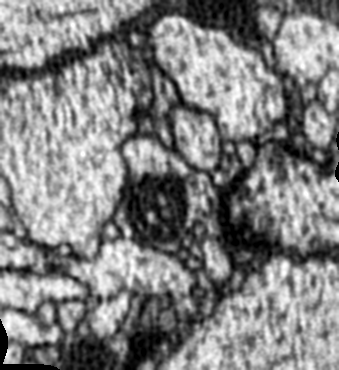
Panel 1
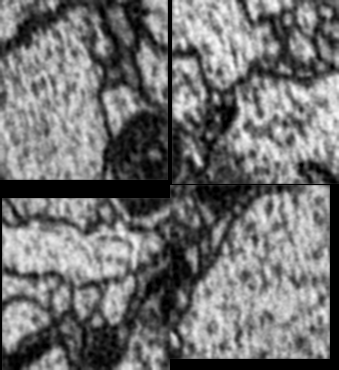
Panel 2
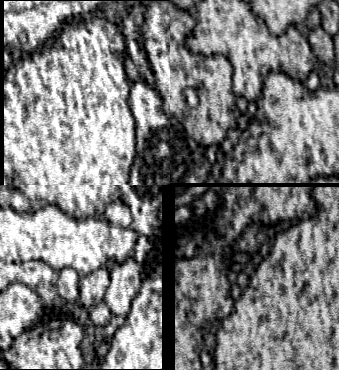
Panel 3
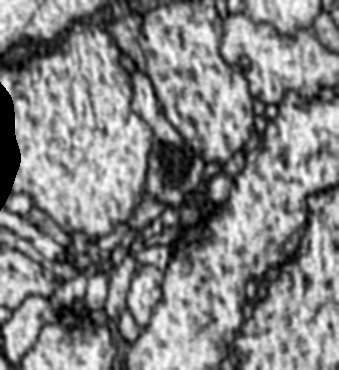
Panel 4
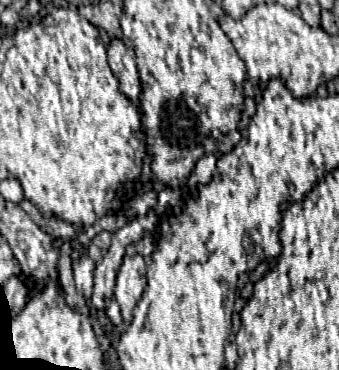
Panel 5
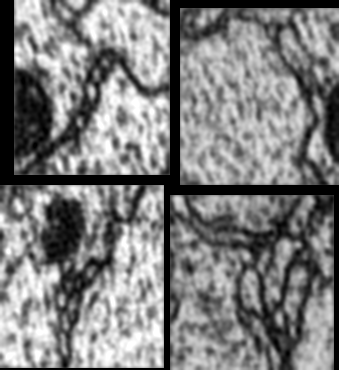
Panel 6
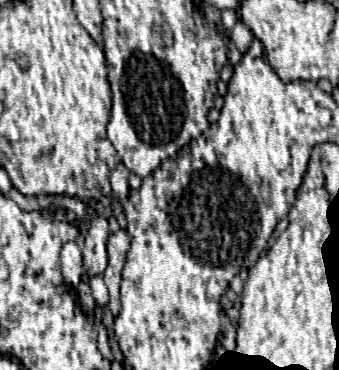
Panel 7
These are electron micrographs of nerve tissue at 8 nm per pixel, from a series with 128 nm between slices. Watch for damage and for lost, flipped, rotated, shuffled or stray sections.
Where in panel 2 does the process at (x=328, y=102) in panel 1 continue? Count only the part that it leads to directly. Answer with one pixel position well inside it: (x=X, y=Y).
(x=306, y=12)

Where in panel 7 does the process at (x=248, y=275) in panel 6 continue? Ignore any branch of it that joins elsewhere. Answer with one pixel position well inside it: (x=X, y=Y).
(x=72, y=259)

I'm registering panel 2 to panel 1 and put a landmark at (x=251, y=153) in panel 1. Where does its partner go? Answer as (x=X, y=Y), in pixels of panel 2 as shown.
(x=238, y=102)

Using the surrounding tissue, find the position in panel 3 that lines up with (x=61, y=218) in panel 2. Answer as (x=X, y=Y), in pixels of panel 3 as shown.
(x=69, y=209)

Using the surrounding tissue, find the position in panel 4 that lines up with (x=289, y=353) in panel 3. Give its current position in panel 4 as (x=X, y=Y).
(x=300, y=361)

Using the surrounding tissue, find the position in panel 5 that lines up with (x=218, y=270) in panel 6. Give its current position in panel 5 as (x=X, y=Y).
(x=54, y=260)

